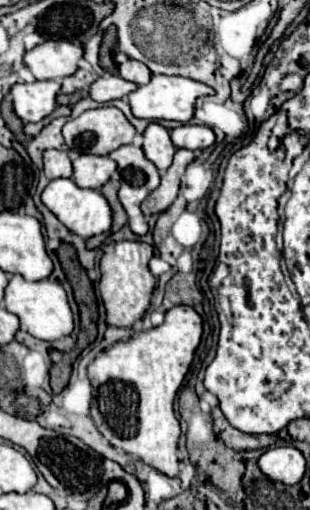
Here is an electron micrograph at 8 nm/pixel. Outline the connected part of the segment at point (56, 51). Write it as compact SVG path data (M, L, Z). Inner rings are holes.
M45 41L25 53L25 65L35 79L63 79L79 69L83 47L71 41Z

